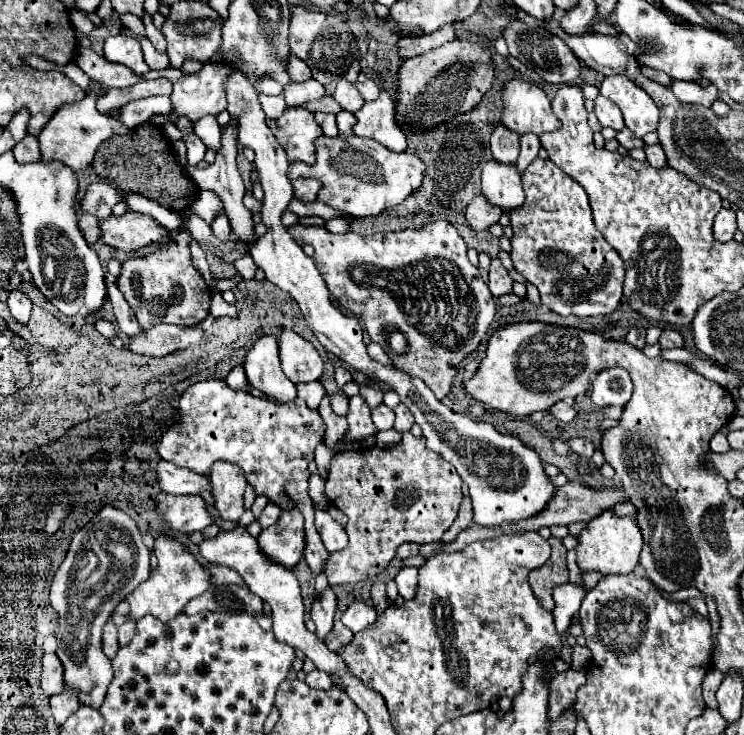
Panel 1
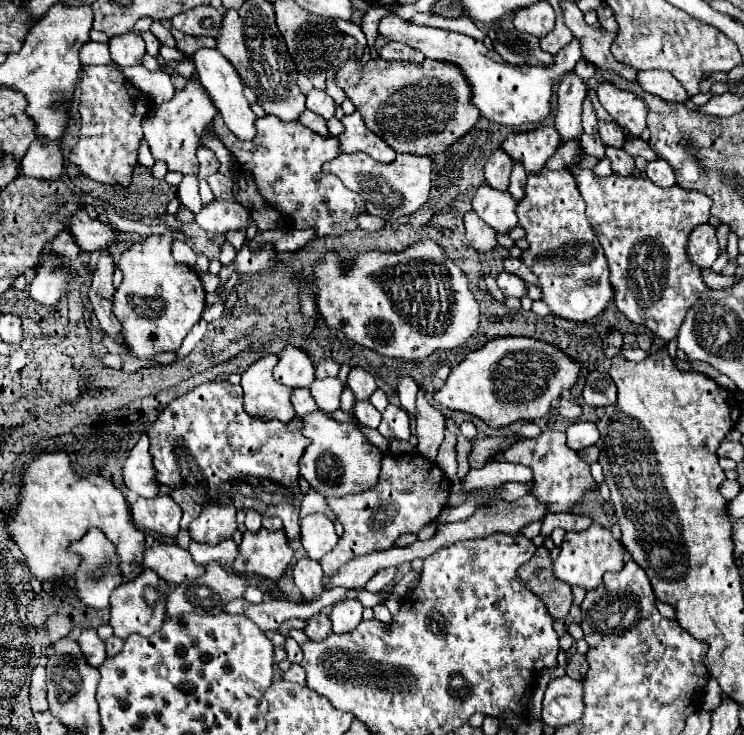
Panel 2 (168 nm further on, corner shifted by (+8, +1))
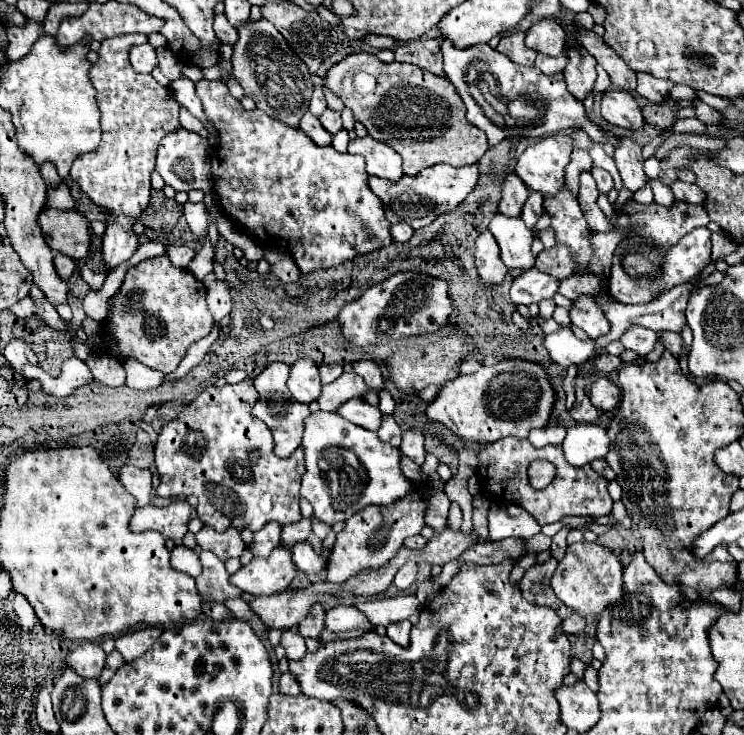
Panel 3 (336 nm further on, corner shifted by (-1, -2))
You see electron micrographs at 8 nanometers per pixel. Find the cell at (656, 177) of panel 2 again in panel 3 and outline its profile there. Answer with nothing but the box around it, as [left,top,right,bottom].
[669,181,705,205]

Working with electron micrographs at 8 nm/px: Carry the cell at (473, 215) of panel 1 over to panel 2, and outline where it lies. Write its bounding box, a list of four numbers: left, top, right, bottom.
[464,212,496,252]

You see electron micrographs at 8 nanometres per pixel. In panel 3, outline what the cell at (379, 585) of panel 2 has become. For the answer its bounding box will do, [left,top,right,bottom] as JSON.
[393,563,417,589]

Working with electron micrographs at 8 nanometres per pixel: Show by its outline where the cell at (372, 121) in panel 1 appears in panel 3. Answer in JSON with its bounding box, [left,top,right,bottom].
[349,135,403,181]

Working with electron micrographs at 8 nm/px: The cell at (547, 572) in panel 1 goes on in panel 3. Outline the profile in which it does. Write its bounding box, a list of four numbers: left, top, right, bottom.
[519,557,573,619]

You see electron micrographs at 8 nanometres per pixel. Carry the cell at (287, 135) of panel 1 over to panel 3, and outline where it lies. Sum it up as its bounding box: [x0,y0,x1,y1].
[195,79,391,273]

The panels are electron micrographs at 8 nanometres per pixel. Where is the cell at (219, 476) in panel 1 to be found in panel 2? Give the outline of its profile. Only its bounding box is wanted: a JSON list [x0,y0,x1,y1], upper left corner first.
[188,498,236,544]

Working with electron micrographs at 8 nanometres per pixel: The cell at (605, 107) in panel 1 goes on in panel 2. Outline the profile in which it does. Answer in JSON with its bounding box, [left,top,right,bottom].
[598,122,624,148]

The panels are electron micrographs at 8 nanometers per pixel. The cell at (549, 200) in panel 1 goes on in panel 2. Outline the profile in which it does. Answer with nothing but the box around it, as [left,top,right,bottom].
[516,168,612,322]

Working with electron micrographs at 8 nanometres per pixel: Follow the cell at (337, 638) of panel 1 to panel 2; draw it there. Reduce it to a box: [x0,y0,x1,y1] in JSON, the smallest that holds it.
[304,614,332,640]

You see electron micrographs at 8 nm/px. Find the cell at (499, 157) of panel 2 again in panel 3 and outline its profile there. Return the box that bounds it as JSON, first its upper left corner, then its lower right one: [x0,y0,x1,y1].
[499,173,529,217]

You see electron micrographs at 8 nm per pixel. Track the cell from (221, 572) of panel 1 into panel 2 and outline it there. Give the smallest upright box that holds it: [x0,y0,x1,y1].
[144,544,204,582]

